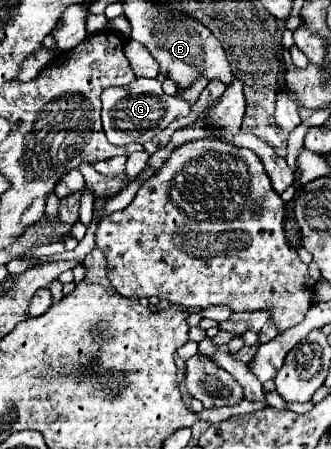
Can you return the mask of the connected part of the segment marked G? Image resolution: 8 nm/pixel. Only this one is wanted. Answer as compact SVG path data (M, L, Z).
M137 78L133 84L127 86L105 88L105 92L101 92L101 102L103 102L103 112L101 112L103 130L113 146L125 146L131 142L145 144L169 122L173 122L179 116L187 116L191 112L189 102L185 102L181 96L167 96L161 90L161 82L157 78L151 80Z

